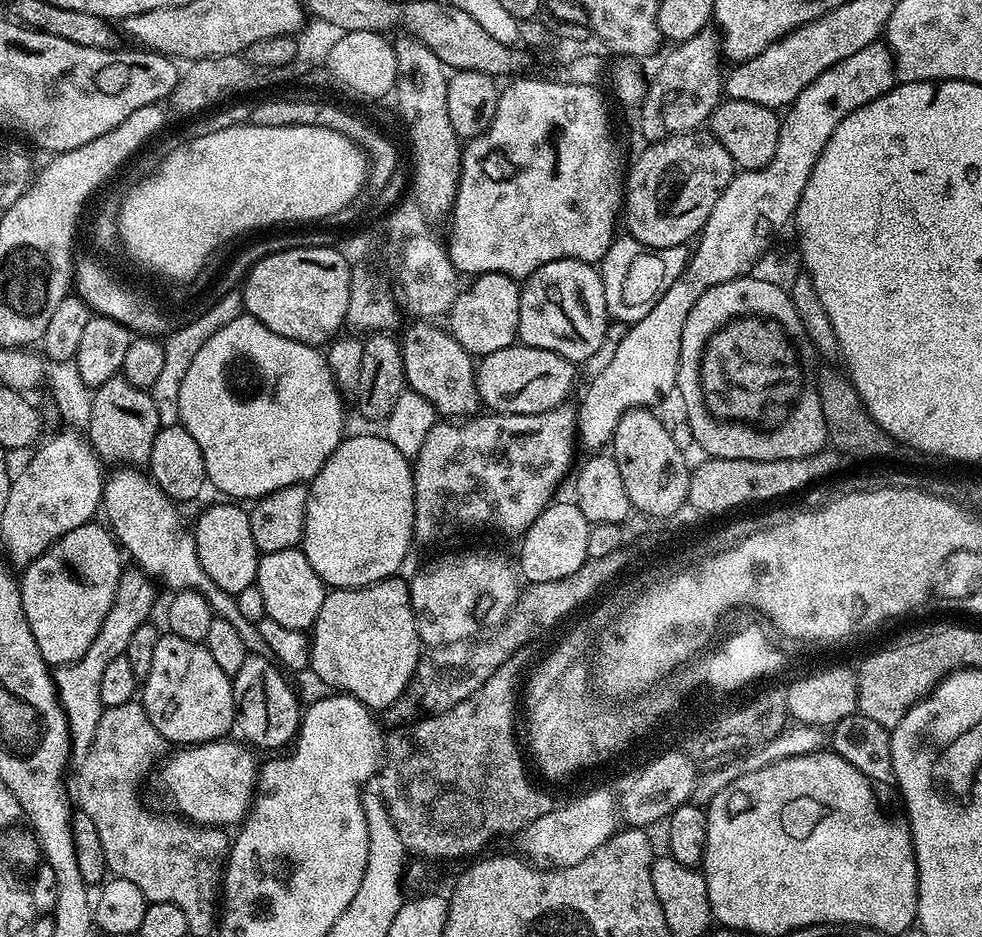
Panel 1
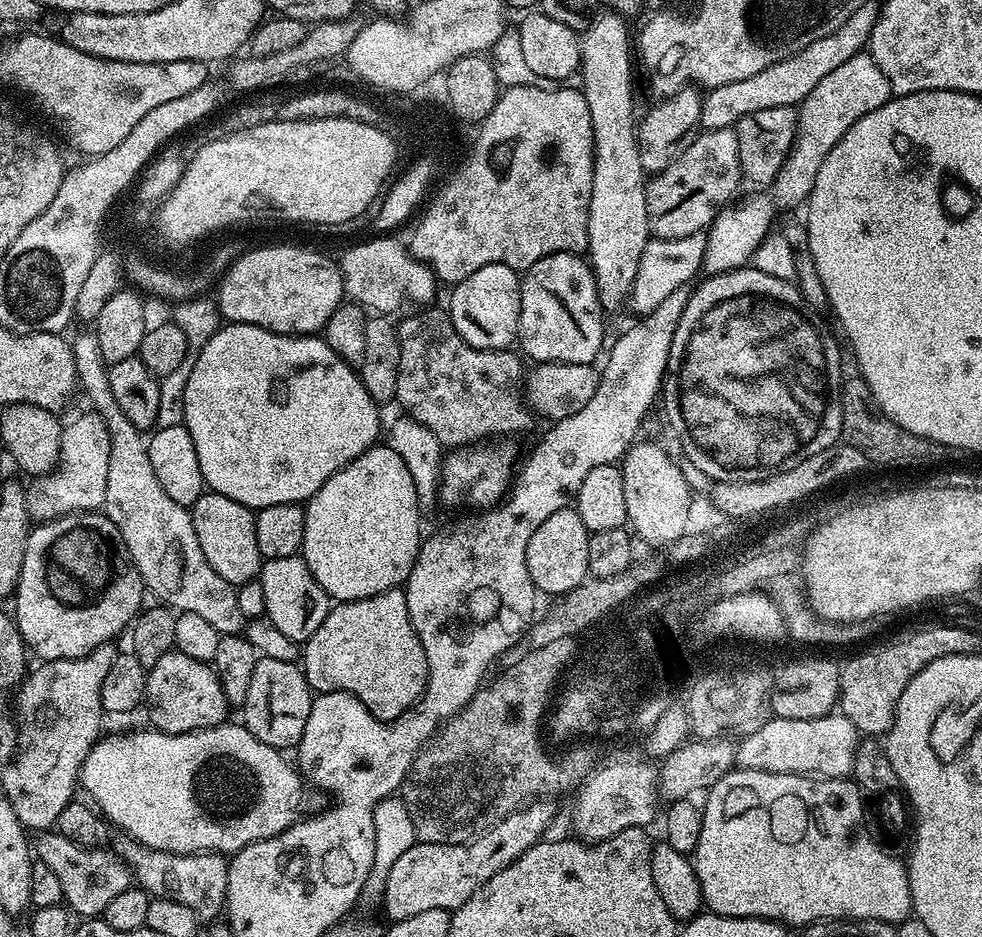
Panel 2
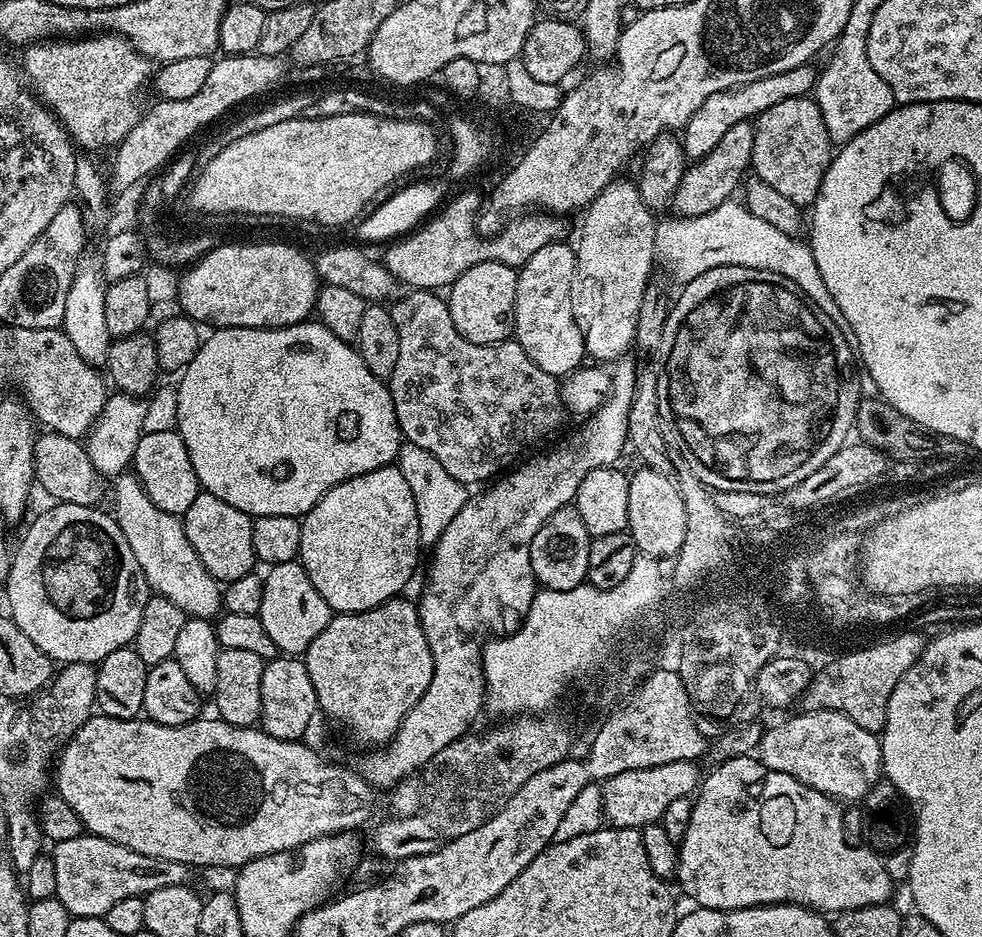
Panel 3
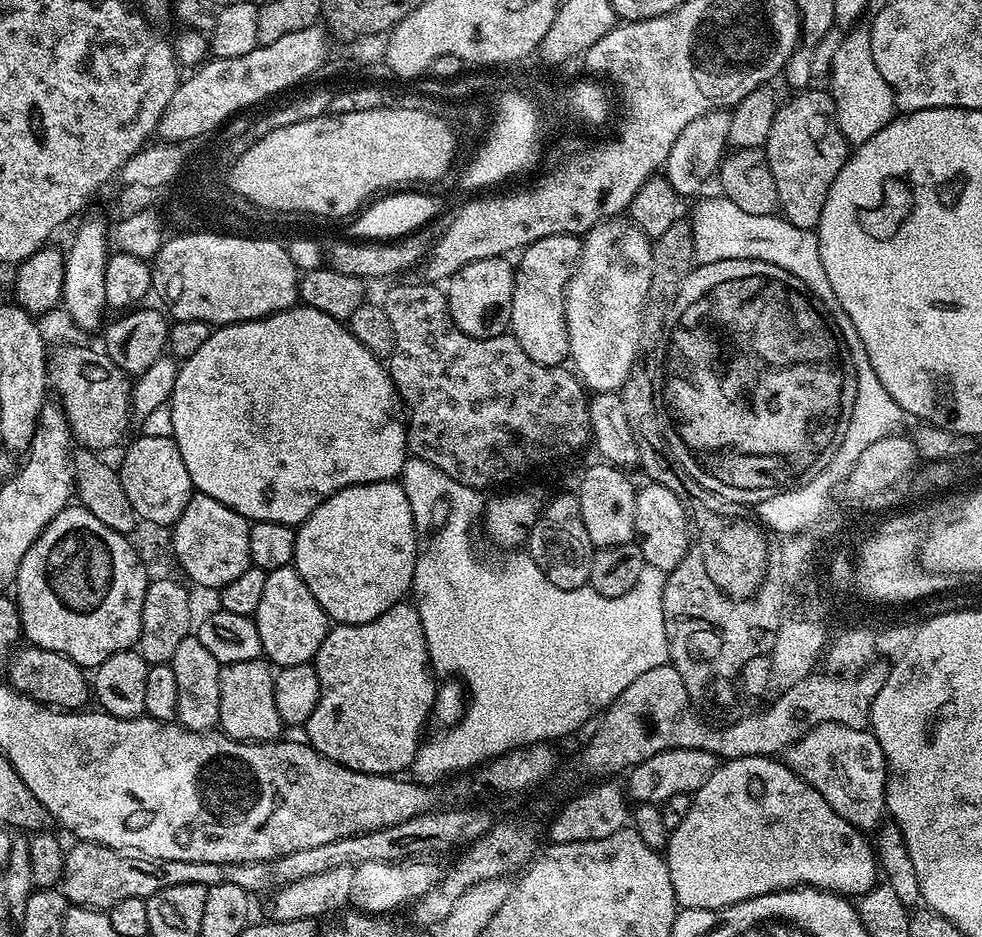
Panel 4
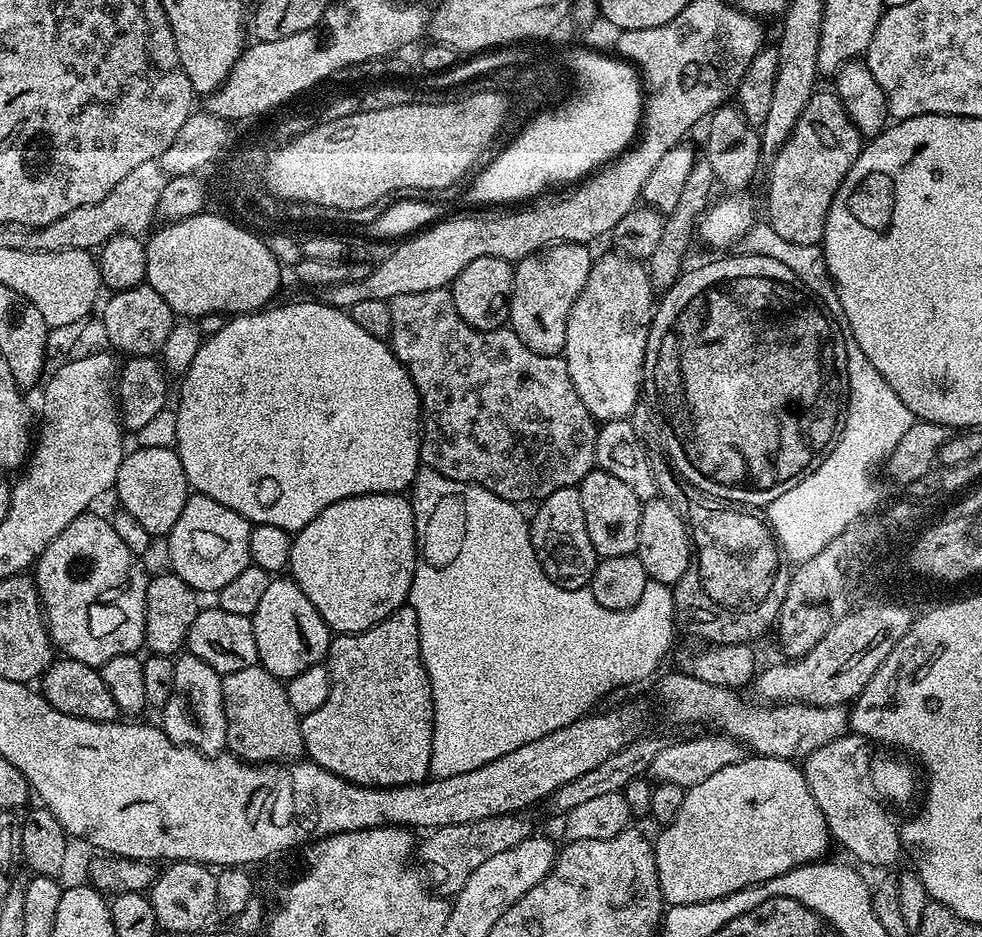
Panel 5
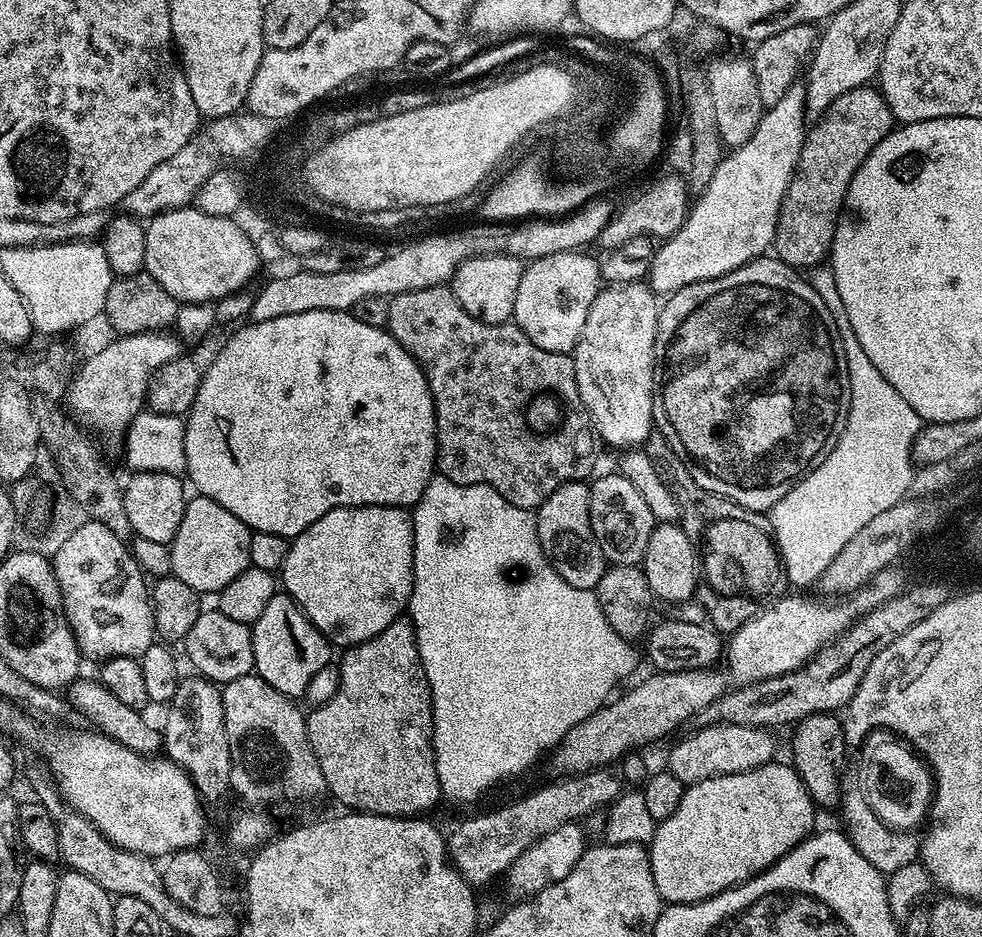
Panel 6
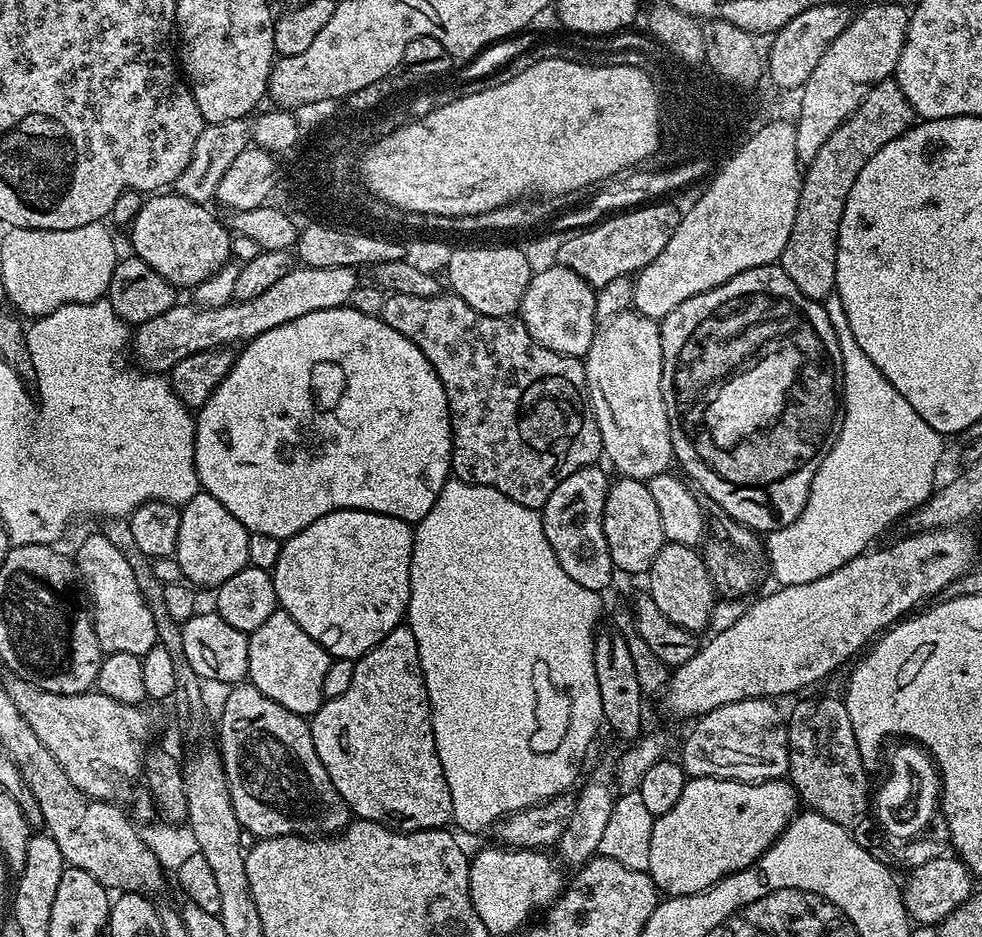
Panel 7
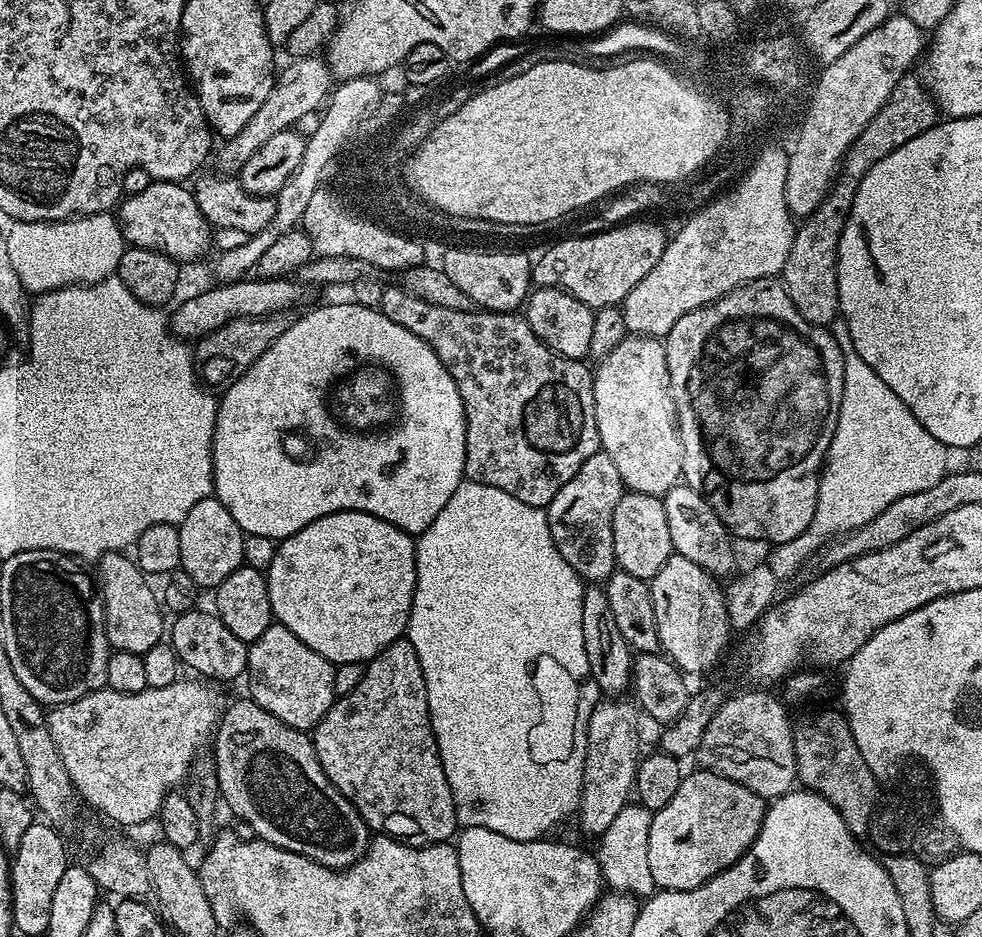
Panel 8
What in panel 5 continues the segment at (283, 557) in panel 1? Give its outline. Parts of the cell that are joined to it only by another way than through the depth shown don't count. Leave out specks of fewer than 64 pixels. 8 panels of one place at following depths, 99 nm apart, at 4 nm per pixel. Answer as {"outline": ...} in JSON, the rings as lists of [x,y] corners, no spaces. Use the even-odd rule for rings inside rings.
{"outline":[[[273,578],[270,586],[258,601],[258,610],[254,610],[254,642],[258,642],[258,663],[261,668],[274,674],[282,682],[310,670],[310,666],[321,663],[327,657],[328,648],[334,639],[328,624],[314,610],[314,602],[291,578]]]}

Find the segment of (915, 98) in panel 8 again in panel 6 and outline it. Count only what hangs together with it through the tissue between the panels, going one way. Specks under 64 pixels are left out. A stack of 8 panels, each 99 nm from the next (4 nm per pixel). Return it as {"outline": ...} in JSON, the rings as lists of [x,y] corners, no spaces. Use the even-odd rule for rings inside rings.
{"outline":[[[865,86],[842,94],[813,124],[807,129],[796,172],[780,207],[774,245],[779,259],[797,270],[811,270],[829,259],[850,182],[870,150],[892,131],[894,117],[879,87]]]}

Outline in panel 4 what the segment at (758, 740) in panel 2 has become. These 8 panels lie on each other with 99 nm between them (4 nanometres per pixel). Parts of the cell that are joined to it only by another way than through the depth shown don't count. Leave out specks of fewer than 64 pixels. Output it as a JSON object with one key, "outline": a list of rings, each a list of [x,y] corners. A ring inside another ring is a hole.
{"outline":[[[819,724],[802,739],[796,740],[789,746],[786,750],[786,763],[794,775],[801,776],[809,786],[818,790],[818,794],[826,798],[826,802],[829,802],[835,813],[859,830],[870,832],[881,823],[886,812],[886,785],[890,779],[890,773],[882,746],[871,731],[841,724]]]}

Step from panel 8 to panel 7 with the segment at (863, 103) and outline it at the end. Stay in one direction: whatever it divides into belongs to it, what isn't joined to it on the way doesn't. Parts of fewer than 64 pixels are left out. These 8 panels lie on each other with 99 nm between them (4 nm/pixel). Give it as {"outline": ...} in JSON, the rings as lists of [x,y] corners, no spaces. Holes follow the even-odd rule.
{"outline":[[[872,4],[861,12],[857,11],[850,26],[846,26],[846,30],[842,30],[842,34],[838,34],[838,38],[830,42],[826,54],[822,54],[821,61],[818,62],[818,66],[814,66],[814,71],[811,72],[810,78],[806,78],[805,88],[801,91],[802,108],[800,116],[794,121],[800,127],[796,145],[801,162],[812,160],[814,154],[822,150],[822,142],[826,142],[826,138],[830,138],[830,134],[834,134],[834,130],[838,130],[838,126],[842,126],[844,120],[849,120],[854,110],[858,110],[858,106],[872,87],[895,73],[902,46],[906,42],[909,15],[909,9],[904,9],[900,4]]]}

